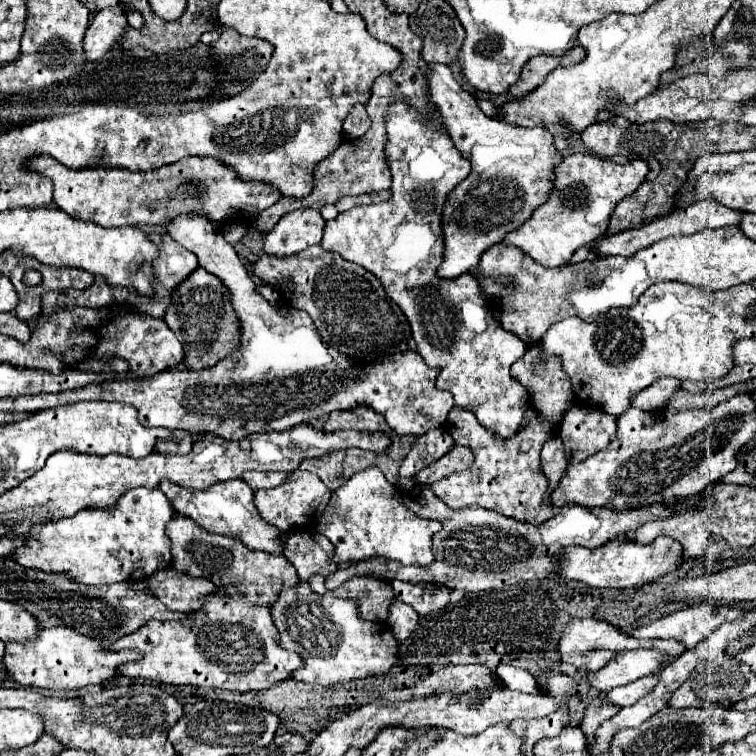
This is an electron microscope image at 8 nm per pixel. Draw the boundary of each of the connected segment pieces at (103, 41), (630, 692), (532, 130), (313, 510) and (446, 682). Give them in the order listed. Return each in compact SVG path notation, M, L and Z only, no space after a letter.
M122 5L102 9L86 31L86 41L84 41L86 57L90 57L90 61L100 59L106 51L112 49L112 45L116 45L124 37L126 27L128 21Z
M654 675L654 677L642 677L642 681L634 681L634 683L610 689L606 693L606 701L610 705L620 707L620 709L630 707L630 705L634 705L640 697L644 697L654 687L654 681L658 681L658 675Z
M420 61L420 69L428 81L430 101L440 109L446 129L448 129L450 137L454 137L454 145L460 151L472 151L472 155L470 155L472 173L462 183L458 183L454 187L454 191L450 191L450 195L446 197L444 211L442 211L444 257L442 257L442 263L436 273L442 279L454 279L454 277L468 273L474 267L474 261L478 261L478 257L486 249L500 243L506 233L516 231L532 215L532 211L546 201L550 189L554 187L552 167L560 163L562 155L554 147L552 135L544 127L540 127L540 125L538 127L516 127L516 125L508 125L504 121L490 119L488 115L484 115L482 109L478 107L476 99L468 91L464 91L460 87L460 83L454 79L448 65L442 65L442 63L428 65L426 61Z
M292 471L288 475L288 481L284 481L282 485L274 487L274 489L260 489L254 493L254 505L260 511L262 519L268 521L270 525L282 529L282 531L290 531L290 529L298 529L298 527L314 527L318 523L318 519L322 517L328 501L330 501L330 489L326 485L322 485L320 477L308 471Z
M448 665L432 673L430 677L418 681L410 689L388 691L382 697L386 701L396 701L396 699L406 701L410 697L426 697L438 691L464 693L470 689L488 689L490 685L494 685L494 679L496 679L496 673L484 665Z

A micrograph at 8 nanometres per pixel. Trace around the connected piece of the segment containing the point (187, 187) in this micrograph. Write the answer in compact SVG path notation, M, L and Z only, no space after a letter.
M36 157L30 163L30 169L46 175L54 183L54 205L68 213L74 219L94 221L102 227L124 227L124 225L166 225L178 215L202 215L212 223L224 221L248 221L254 213L264 211L266 207L274 205L282 195L262 183L254 181L240 181L232 169L226 169L218 159L206 157L186 157L172 165L164 165L156 171L148 173L130 173L126 169L66 169L62 163L54 161L52 157Z

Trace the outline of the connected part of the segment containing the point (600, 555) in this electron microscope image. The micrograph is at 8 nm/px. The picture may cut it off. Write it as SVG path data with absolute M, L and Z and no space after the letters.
M658 537L650 545L614 539L598 549L570 547L570 553L562 553L558 557L556 573L566 581L580 581L590 587L626 589L626 587L642 587L644 583L650 583L652 579L674 571L682 561L684 559L682 559L680 543L674 541L672 537Z

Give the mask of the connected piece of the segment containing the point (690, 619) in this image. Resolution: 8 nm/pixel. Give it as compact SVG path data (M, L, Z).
M716 605L686 607L686 609L680 609L680 611L674 611L674 613L662 617L658 621L652 621L650 625L642 625L642 627L630 631L630 635L632 637L644 637L644 639L676 639L686 649L690 649L690 647L696 647L708 635L712 635L718 629L718 625L722 625L726 621L724 613L726 613L726 619L730 619L732 613L740 613L740 609L738 607L722 607L722 609L718 609Z

